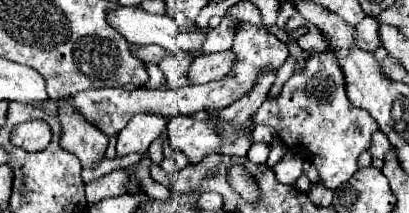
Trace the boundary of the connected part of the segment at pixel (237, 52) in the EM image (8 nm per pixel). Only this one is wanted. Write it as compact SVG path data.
M240 22L236 28L236 36L234 36L234 44L232 44L232 54L234 54L234 62L232 62L232 72L222 78L222 80L214 80L210 84L202 84L202 86L194 86L194 88L176 88L176 90L144 90L144 88L136 88L132 94L122 90L122 88L100 88L100 90L86 90L80 92L78 96L70 98L70 104L74 104L74 108L78 108L78 112L82 110L82 116L86 116L86 120L92 120L94 126L98 126L104 134L116 134L120 132L128 120L134 114L156 114L156 116L190 116L198 110L208 110L208 112L218 112L226 106L230 106L232 102L236 102L238 98L242 98L248 90L252 90L252 86L256 84L258 76L264 70L272 70L276 72L288 58L288 46L284 42L280 42L274 34L270 34L266 30L264 24L250 24L250 22Z

